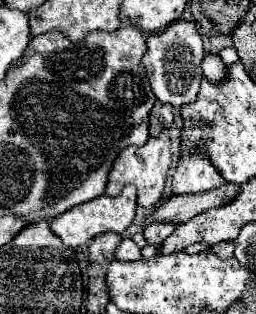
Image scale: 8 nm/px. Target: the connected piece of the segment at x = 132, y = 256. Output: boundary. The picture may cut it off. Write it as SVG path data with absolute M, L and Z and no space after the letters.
M122 240L120 246L114 252L116 260L138 260L140 258L140 248L132 240Z

